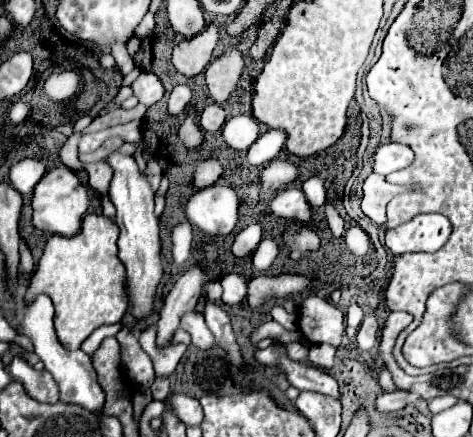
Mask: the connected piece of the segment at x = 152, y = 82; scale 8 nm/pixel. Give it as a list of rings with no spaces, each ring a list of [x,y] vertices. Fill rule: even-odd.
[[[141,72],[139,78],[131,84],[131,90],[133,90],[133,96],[137,96],[139,102],[145,106],[153,106],[165,94],[161,80],[151,72]]]

